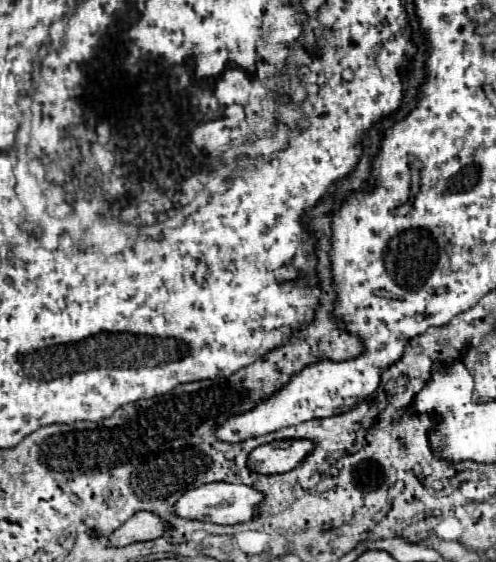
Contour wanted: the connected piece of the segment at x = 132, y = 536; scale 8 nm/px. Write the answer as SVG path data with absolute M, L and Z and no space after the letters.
M140 510L130 520L126 520L118 530L114 530L108 540L110 540L110 546L128 546L134 542L160 538L168 528L170 524L158 514Z

